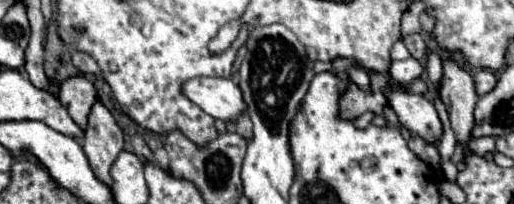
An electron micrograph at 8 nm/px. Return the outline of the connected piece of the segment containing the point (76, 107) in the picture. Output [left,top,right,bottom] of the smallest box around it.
[58,75,98,129]

